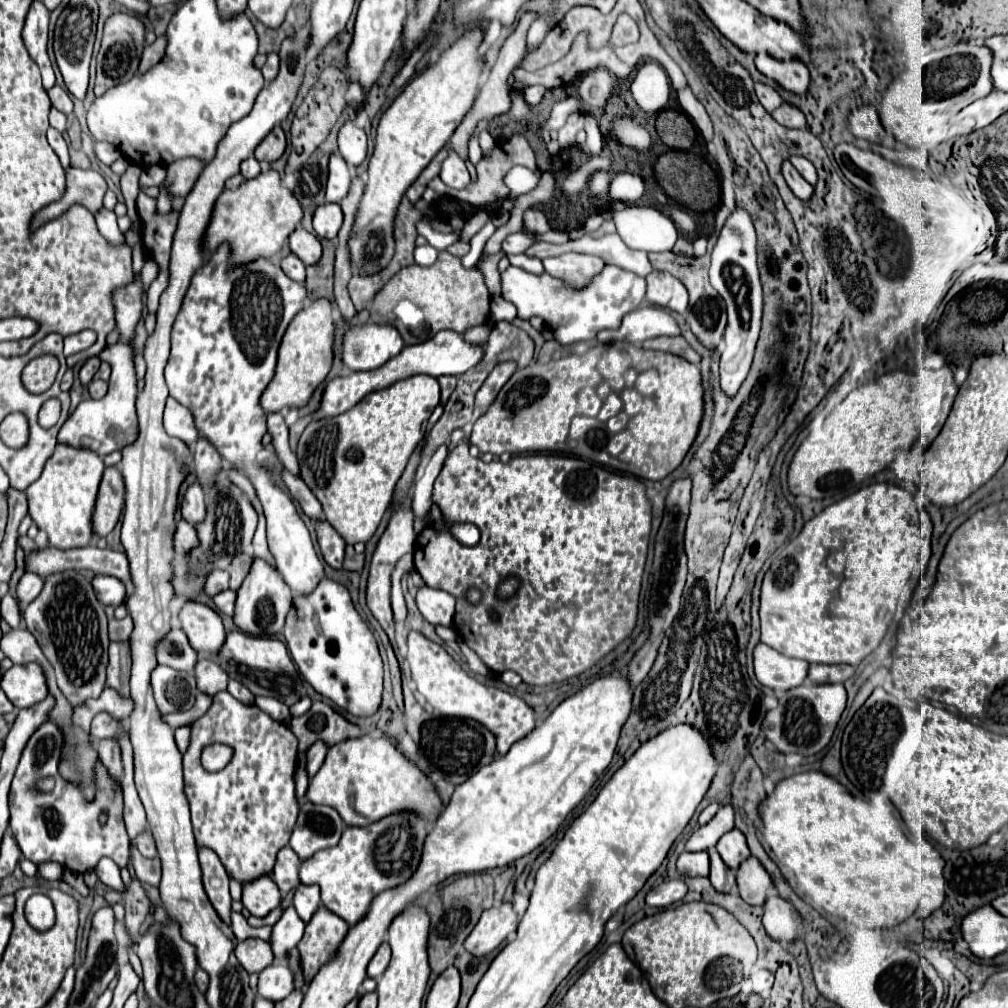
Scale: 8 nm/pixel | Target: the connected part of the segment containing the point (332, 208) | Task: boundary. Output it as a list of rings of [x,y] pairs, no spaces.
[[[322,203],[314,211],[314,231],[320,239],[334,239],[342,225],[340,203]]]

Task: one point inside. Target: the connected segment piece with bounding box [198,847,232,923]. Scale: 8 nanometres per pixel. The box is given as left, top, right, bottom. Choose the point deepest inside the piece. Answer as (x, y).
(214, 876)

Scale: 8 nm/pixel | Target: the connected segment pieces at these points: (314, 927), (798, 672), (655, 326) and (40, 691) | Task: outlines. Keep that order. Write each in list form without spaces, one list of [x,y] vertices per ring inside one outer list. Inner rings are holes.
[[[324,907],[316,911],[314,919],[306,925],[302,941],[298,943],[306,983],[310,983],[310,979],[318,973],[318,967],[322,967],[332,957],[346,931],[348,923],[338,915],[324,911]]]
[[[758,643],[754,649],[754,673],[762,685],[774,691],[788,691],[804,683],[808,675],[808,663],[802,659],[786,657],[768,645]]]
[[[640,307],[630,315],[624,315],[618,329],[604,329],[598,333],[598,341],[628,341],[628,343],[642,343],[652,337],[676,337],[680,335],[678,323],[672,315],[664,309],[656,307]]]
[[[36,663],[12,665],[2,675],[2,691],[16,709],[40,703],[48,695],[42,669]]]

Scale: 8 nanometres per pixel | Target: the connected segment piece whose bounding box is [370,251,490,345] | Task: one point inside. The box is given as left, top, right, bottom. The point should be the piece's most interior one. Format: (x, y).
(451, 297)

